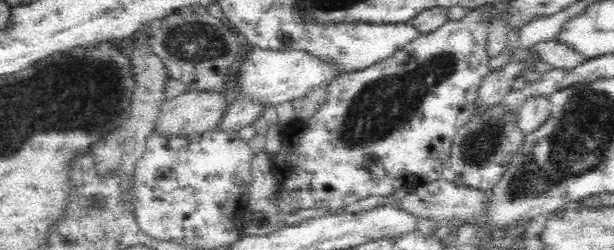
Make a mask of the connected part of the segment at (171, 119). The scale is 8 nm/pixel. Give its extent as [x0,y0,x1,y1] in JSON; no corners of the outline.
[155,91,227,136]

